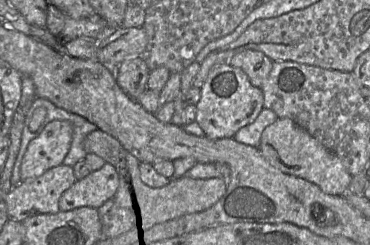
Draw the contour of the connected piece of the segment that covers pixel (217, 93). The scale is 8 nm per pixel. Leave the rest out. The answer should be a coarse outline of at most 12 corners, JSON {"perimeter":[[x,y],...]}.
{"perimeter":[[214,67],[196,121],[210,139],[232,138],[263,109],[240,68]]}

